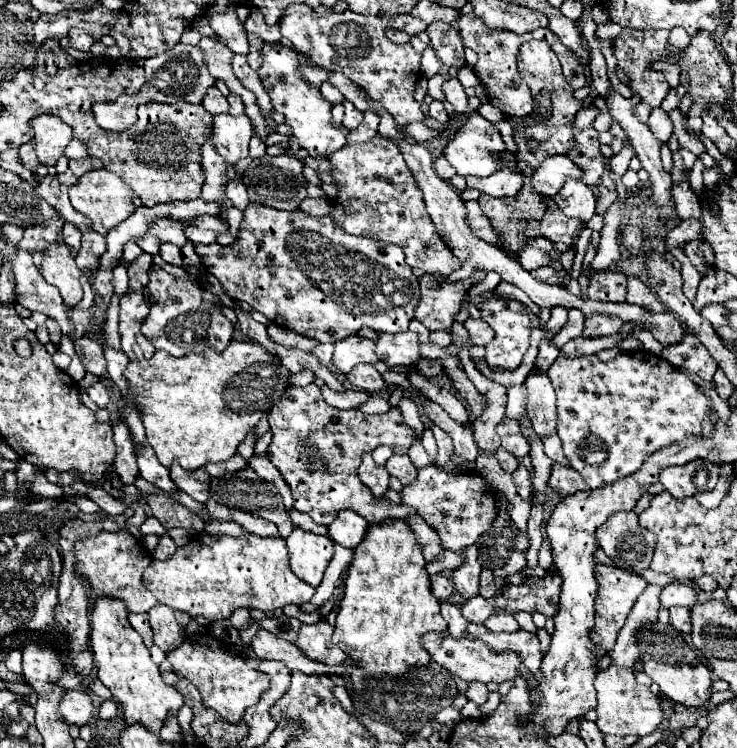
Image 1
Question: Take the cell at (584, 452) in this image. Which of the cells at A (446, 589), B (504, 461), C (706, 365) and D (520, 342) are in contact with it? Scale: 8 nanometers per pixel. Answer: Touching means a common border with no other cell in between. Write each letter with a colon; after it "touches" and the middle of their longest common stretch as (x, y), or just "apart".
A: apart
B: apart
C: touches (669, 362)
D: apart

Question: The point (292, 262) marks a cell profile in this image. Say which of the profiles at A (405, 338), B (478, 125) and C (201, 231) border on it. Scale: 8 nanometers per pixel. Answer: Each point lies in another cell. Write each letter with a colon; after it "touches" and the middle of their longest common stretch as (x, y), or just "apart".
A: touches (393, 333)
B: apart
C: touches (205, 243)

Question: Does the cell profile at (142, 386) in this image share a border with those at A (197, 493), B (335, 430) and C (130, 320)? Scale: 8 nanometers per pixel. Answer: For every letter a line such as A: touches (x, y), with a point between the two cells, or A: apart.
A: touches (183, 467)
B: touches (278, 400)
C: touches (144, 357)

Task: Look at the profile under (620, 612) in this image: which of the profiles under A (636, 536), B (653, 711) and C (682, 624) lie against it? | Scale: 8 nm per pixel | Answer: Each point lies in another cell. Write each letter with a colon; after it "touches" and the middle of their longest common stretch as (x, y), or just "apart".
A: touches (628, 569)
B: touches (625, 618)
C: apart

